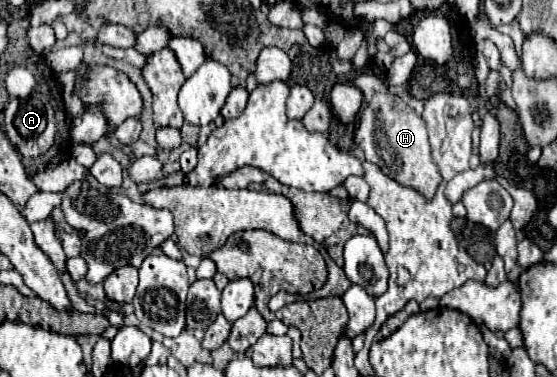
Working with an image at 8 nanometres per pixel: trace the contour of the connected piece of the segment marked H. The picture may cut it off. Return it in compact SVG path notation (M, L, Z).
M376 92L360 116L360 124L354 142L362 148L364 158L382 168L384 174L392 176L400 184L418 188L426 198L434 196L442 180L438 168L430 156L426 122L398 96Z

